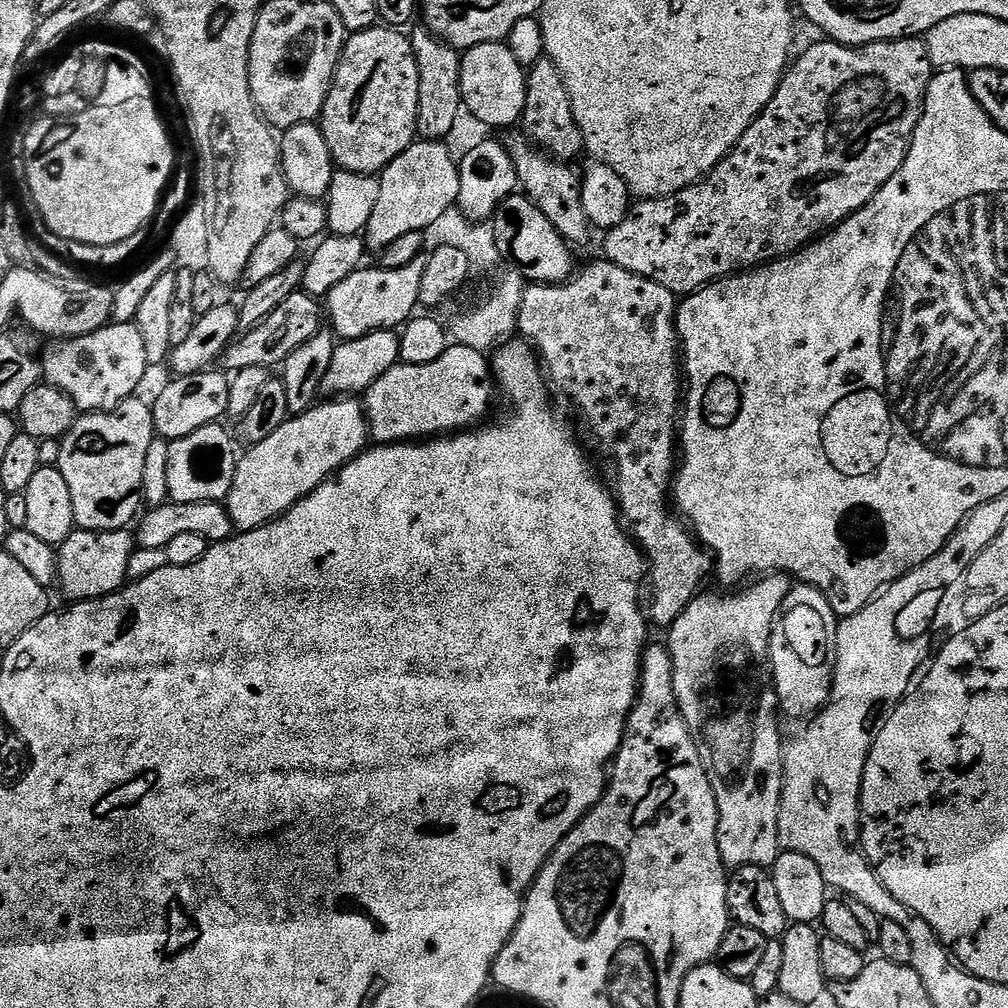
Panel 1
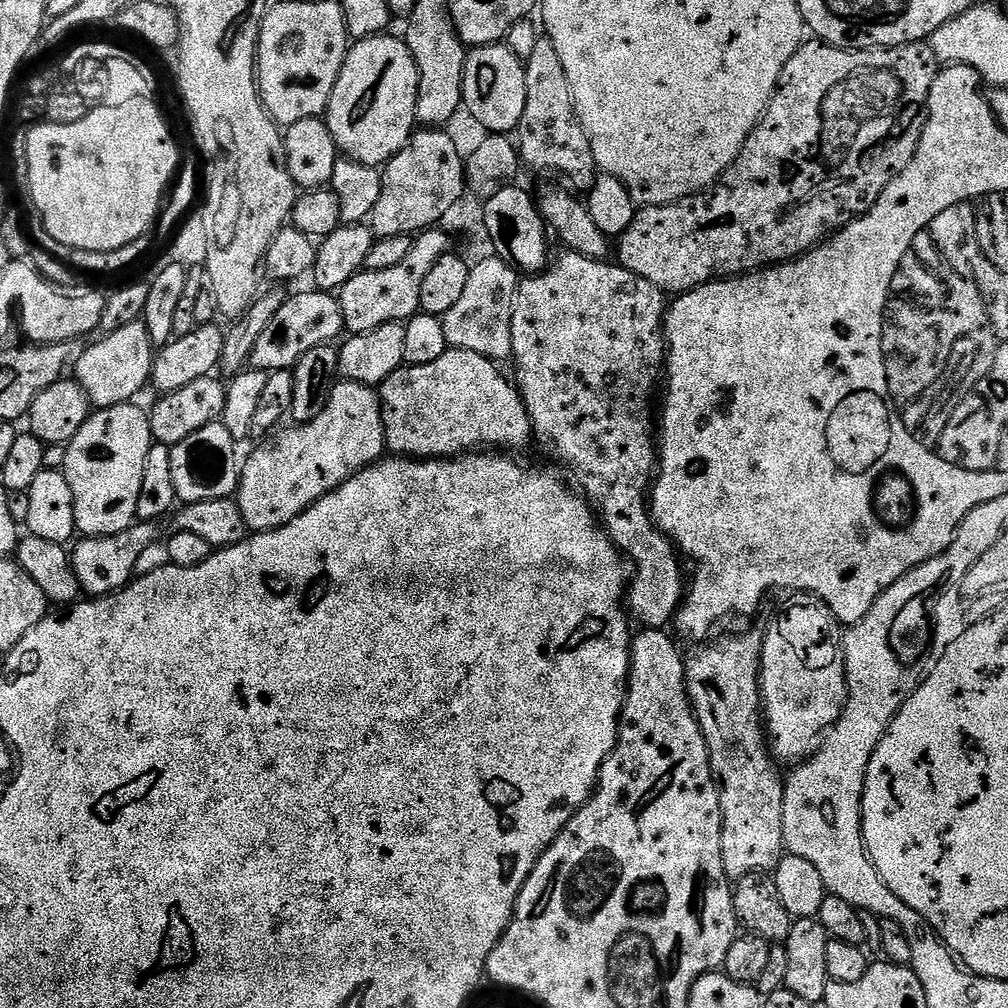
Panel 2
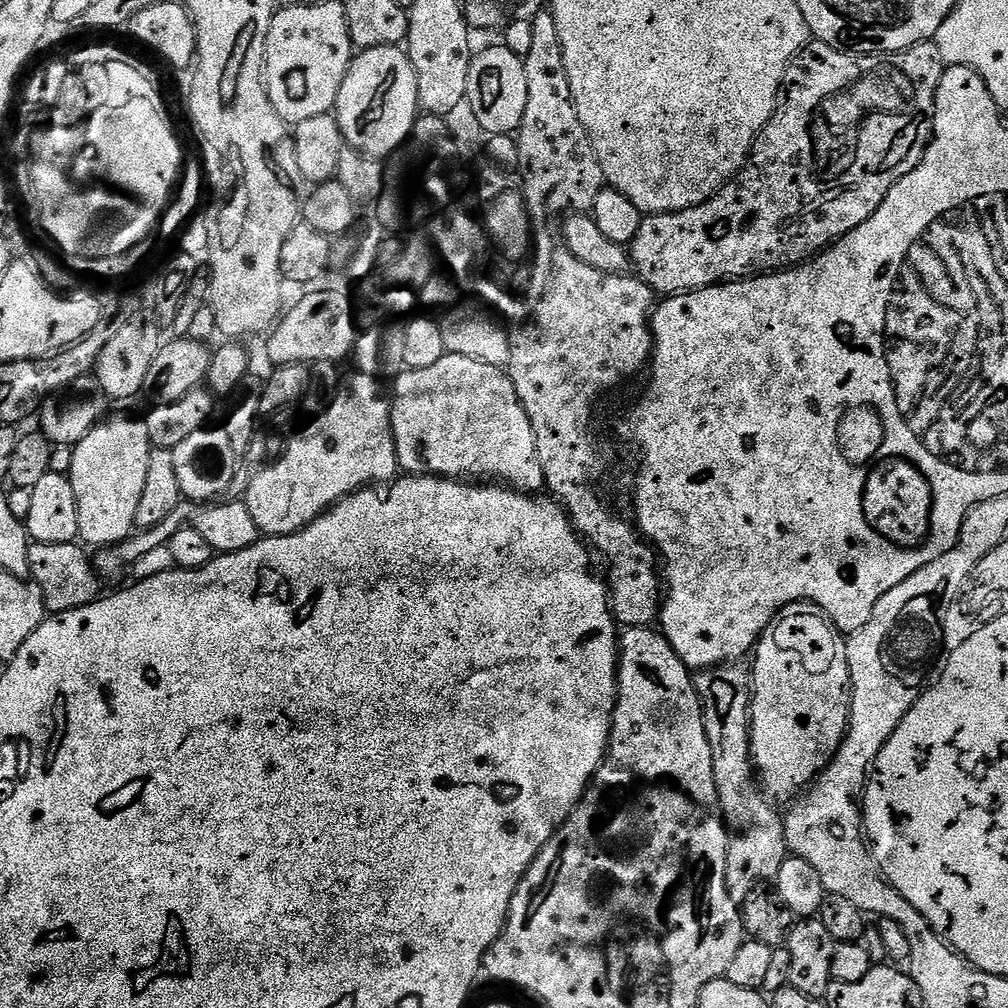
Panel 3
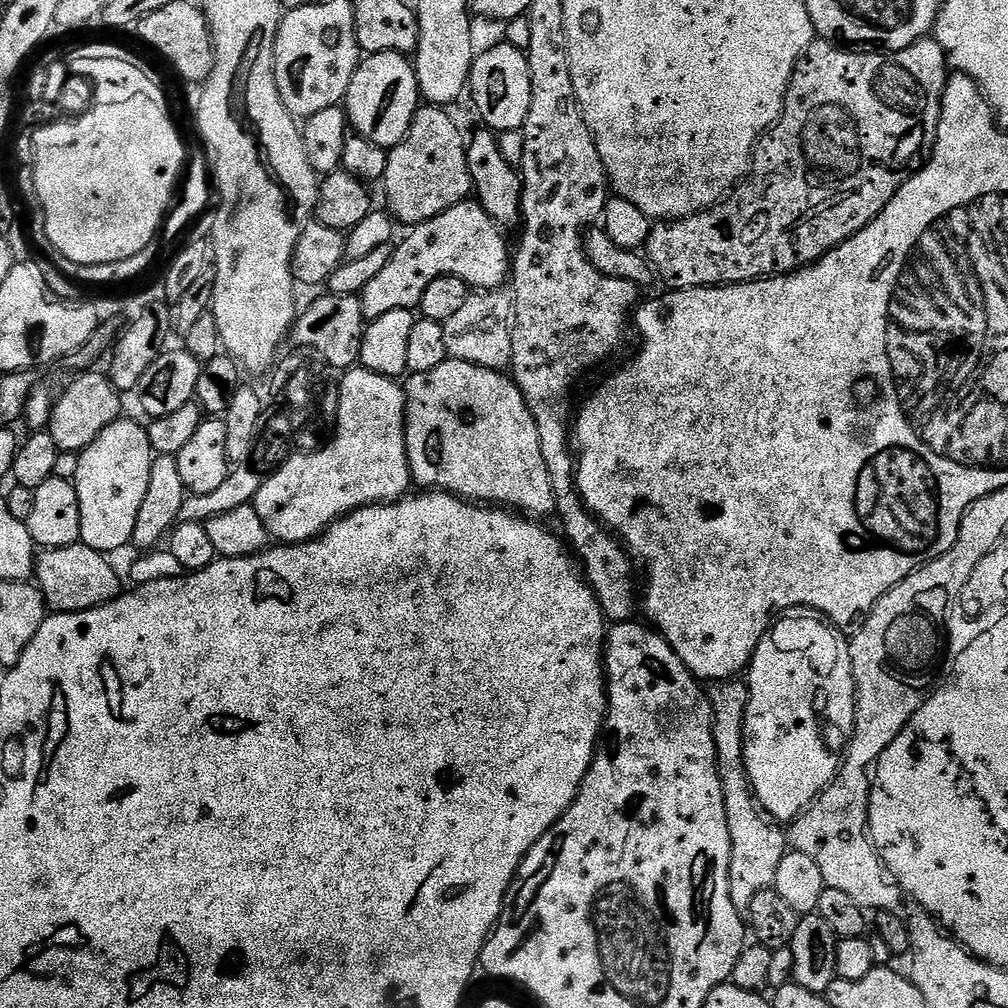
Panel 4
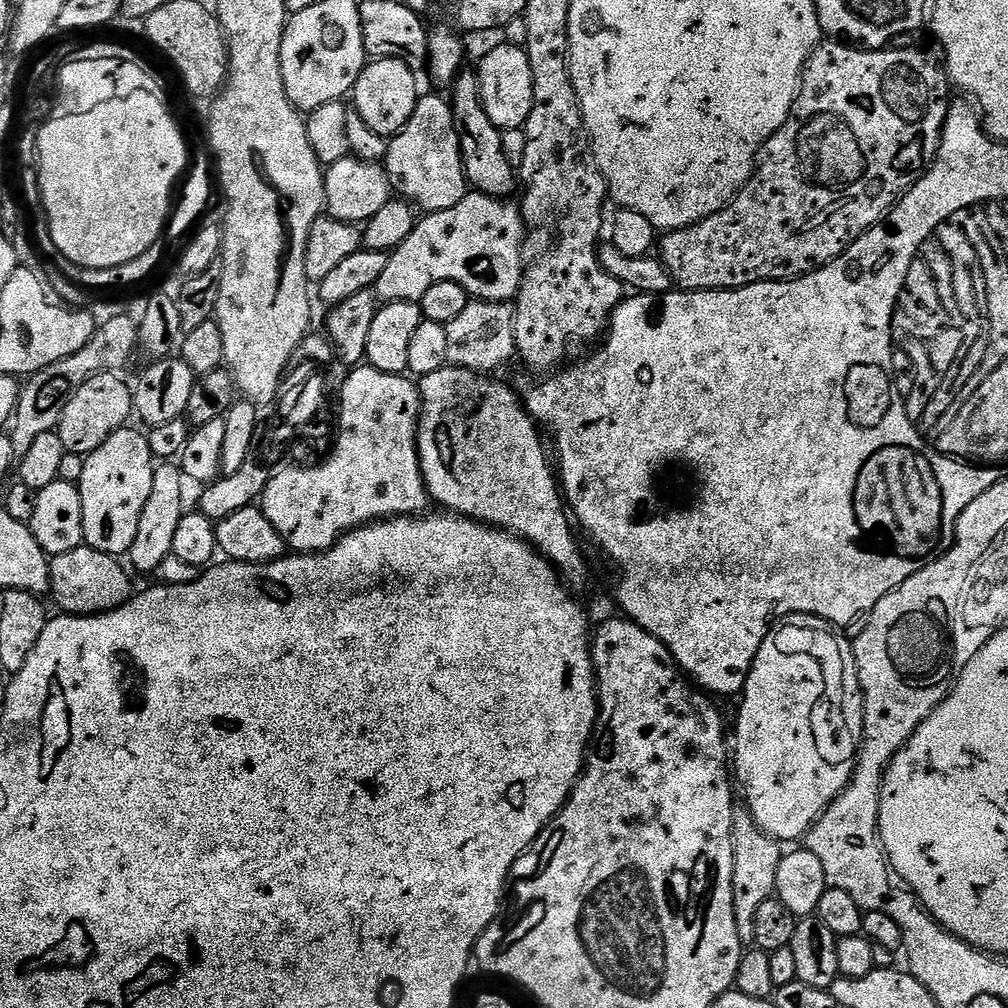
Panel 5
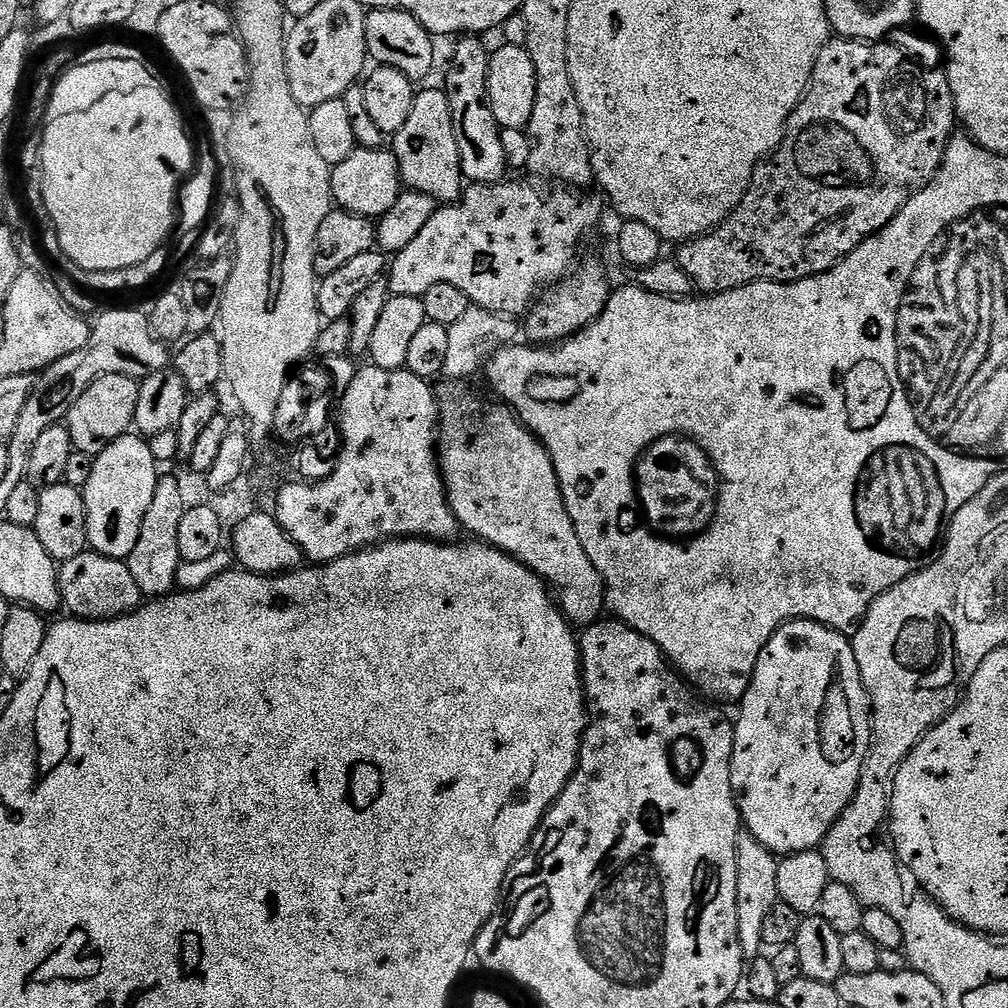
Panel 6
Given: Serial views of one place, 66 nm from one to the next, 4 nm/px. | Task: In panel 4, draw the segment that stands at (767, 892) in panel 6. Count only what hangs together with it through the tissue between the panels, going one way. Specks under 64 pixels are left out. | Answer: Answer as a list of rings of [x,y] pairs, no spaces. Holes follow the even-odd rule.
[[[739,679],[722,680],[707,689],[708,700],[712,703],[712,733],[716,747],[716,761],[722,782],[722,798],[726,802],[726,826],[730,830],[730,898],[737,906],[755,902],[757,896],[769,891],[775,885],[778,866],[786,853],[786,832],[761,808],[752,793],[752,784],[744,769],[744,711],[748,705],[748,685]]]

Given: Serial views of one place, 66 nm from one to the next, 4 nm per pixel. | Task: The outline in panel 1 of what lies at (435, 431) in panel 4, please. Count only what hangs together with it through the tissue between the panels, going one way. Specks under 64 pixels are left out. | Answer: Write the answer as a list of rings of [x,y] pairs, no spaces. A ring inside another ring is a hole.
[[[453,343],[442,358],[434,358],[426,366],[397,362],[362,393],[362,403],[371,439],[377,445],[402,444],[460,434],[479,425],[492,404],[492,392],[494,396],[489,357],[470,346]]]

